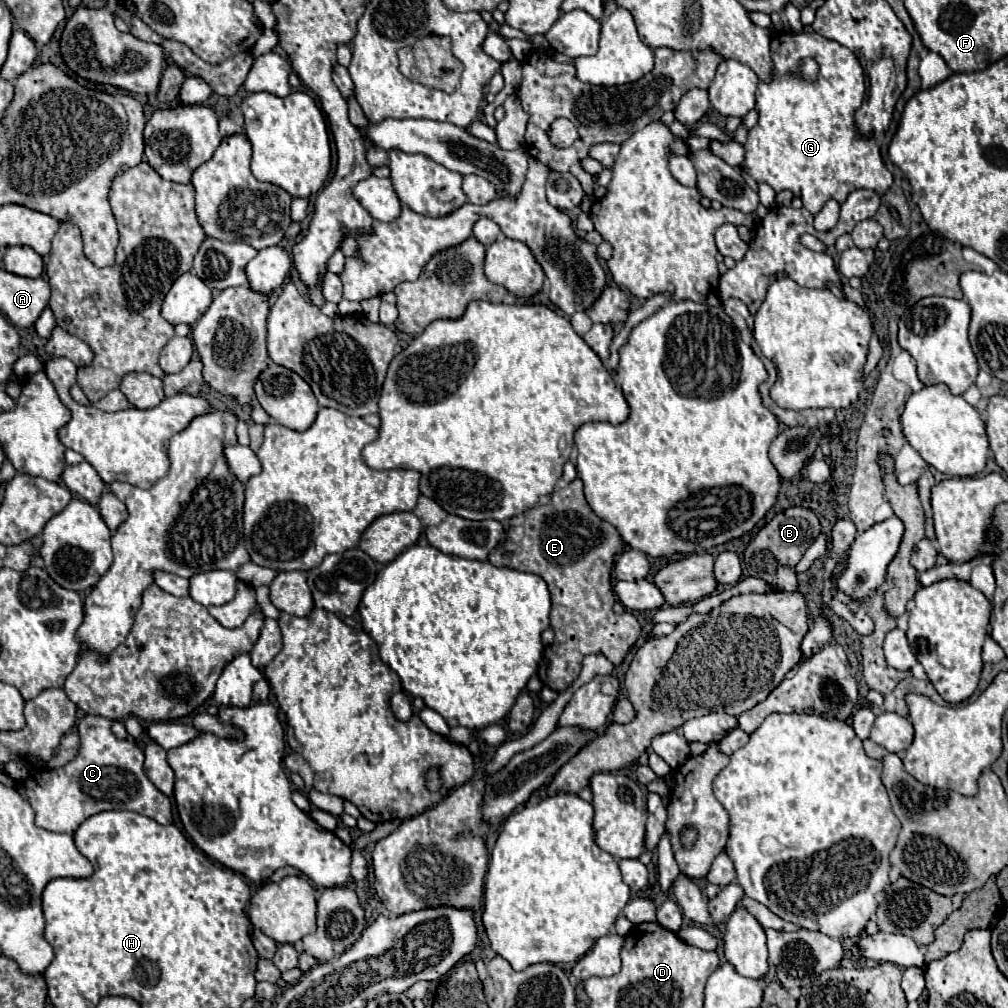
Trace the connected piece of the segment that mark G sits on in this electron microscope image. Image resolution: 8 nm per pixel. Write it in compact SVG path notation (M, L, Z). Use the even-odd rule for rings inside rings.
M779 31L771 39L771 57L779 75L771 83L759 83L757 125L745 141L745 161L755 181L769 183L775 191L791 191L803 199L803 207L817 215L829 201L845 201L857 189L871 189L879 197L891 187L893 175L883 165L875 137L865 137L855 125L855 111L863 103L863 69L855 53L819 33ZM803 57L819 63L823 75L815 83L791 73Z

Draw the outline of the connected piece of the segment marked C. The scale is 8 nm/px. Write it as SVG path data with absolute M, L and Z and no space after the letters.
M85 715L79 719L77 733L81 737L81 751L73 761L59 769L35 771L17 785L17 791L35 809L35 823L39 827L71 835L87 817L111 809L135 811L161 825L173 823L171 801L147 779L143 751L133 739L117 739L111 733L111 721L97 715Z

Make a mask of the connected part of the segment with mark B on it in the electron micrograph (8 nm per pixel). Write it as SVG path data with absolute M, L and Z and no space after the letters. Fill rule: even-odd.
M789 507L785 511L779 511L767 525L763 525L753 541L747 545L743 553L745 569L749 575L759 577L775 585L779 591L787 593L797 593L797 573L795 565L801 561L805 549L815 543L817 535L821 533L821 525L817 515L811 509L805 507Z

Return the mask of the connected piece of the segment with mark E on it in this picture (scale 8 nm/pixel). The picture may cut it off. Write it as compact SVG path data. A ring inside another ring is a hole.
M575 479L573 483L569 483L567 487L563 487L563 489L555 489L553 491L553 495L549 497L549 503L545 503L545 505L537 505L537 507L533 507L527 515L525 515L525 519L523 519L523 523L521 525L517 525L517 527L511 527L509 531L507 531L507 539L505 539L505 543L503 545L497 545L491 553L489 553L489 563L493 563L495 567L509 567L509 569L515 569L515 571L527 571L527 573L535 573L535 575L539 575L539 577L543 577L543 581L547 583L547 587L549 587L549 593L551 593L551 603L553 603L553 609L551 609L551 629L555 631L555 641L545 649L545 685L547 687L551 687L553 691L557 691L557 693L561 693L561 691L565 691L577 677L579 677L579 673L581 673L581 661L583 661L583 657L585 655L589 655L589 653L603 653L615 667L617 665L621 665L623 663L623 659L627 657L627 653L629 653L629 649L637 643L637 639L641 637L641 633L643 633L643 629L641 629L641 623L637 621L637 617L633 615L633 613L629 613L629 611L625 611L625 613L621 613L621 615L617 615L613 609L611 609L611 601L615 601L615 595L613 595L613 587L611 587L611 569L613 569L613 563L615 563L615 553L619 551L619 547L621 547L621 537L619 537L619 533L609 525L609 523L605 523L605 521L601 521L593 511L591 511L591 507L587 505L587 501L585 501L585 495L583 495L583 483L581 483L581 479ZM607 537L609 537L609 571L607 571L607 559L603 557L603 553L605 553L605 541L607 541Z

